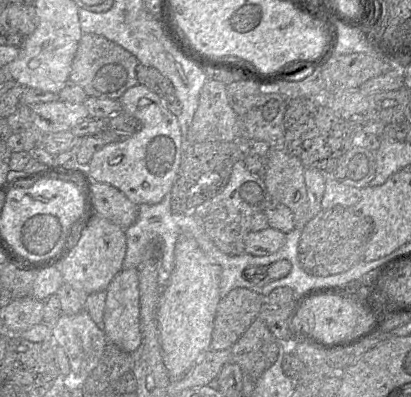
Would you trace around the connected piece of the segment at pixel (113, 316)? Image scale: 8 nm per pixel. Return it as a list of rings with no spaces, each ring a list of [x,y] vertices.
[[[122,269],[105,292],[102,330],[109,342],[132,354],[141,344],[138,269]]]

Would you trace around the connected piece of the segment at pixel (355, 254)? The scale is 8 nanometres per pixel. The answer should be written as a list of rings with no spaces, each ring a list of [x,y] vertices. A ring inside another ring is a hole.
[[[352,207],[322,209],[304,226],[298,245],[298,258],[303,269],[314,276],[330,276],[348,271],[363,260],[373,232],[370,218],[355,213]]]

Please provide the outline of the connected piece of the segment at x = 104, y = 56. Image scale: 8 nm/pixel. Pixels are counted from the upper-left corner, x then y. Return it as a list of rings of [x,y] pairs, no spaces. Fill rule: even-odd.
[[[83,33],[71,66],[69,80],[83,88],[87,96],[106,99],[120,99],[124,92],[137,85],[137,58],[120,45],[94,33]]]

